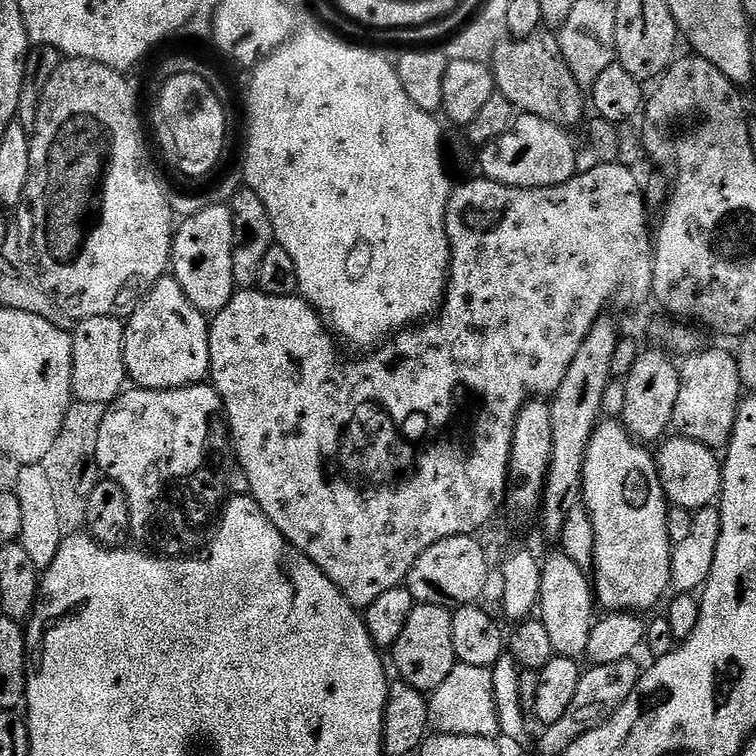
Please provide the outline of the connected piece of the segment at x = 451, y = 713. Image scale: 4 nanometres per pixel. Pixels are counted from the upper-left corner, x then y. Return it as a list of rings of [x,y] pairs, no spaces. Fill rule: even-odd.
[[[456,663],[450,674],[431,693],[428,701],[429,725],[446,736],[500,736],[500,722],[489,669]]]

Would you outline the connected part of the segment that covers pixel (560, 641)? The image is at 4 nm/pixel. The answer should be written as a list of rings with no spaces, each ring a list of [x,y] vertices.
[[[567,554],[544,560],[540,574],[538,618],[550,634],[550,646],[557,657],[580,658],[587,653],[594,623],[594,590],[584,578],[585,571]]]

